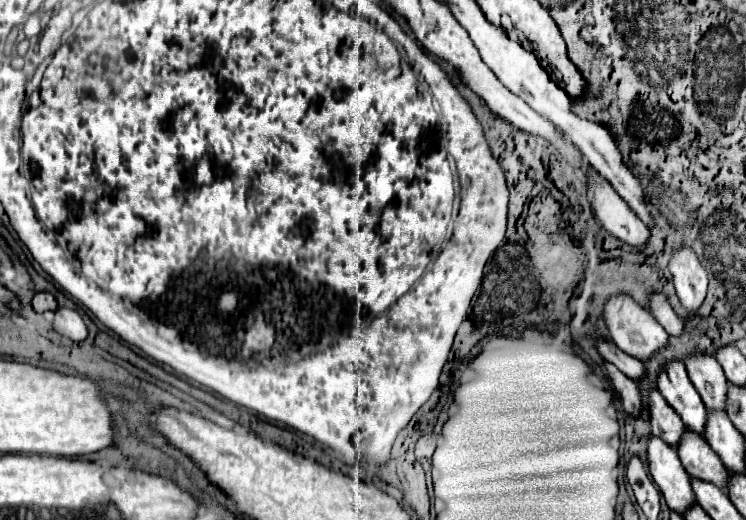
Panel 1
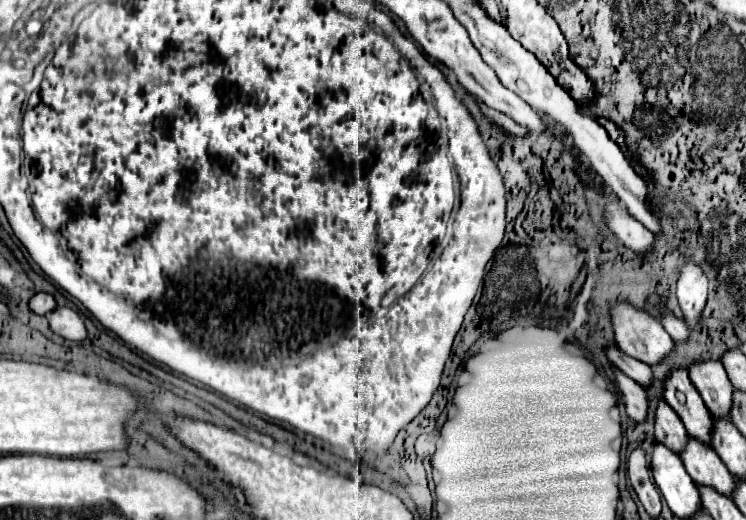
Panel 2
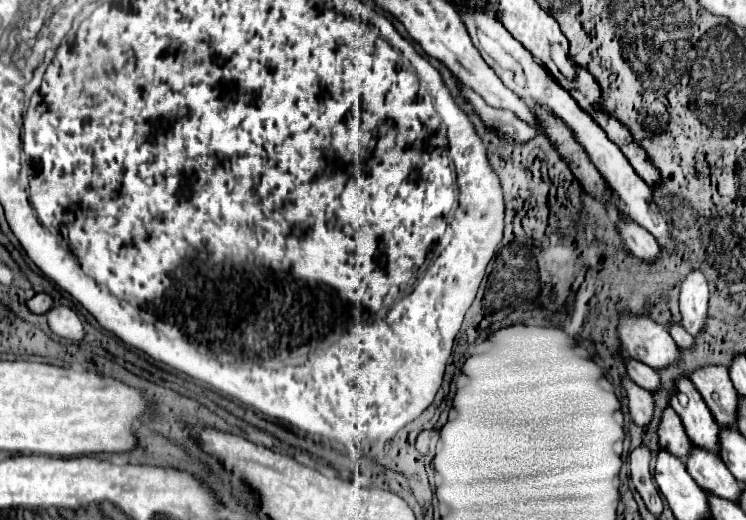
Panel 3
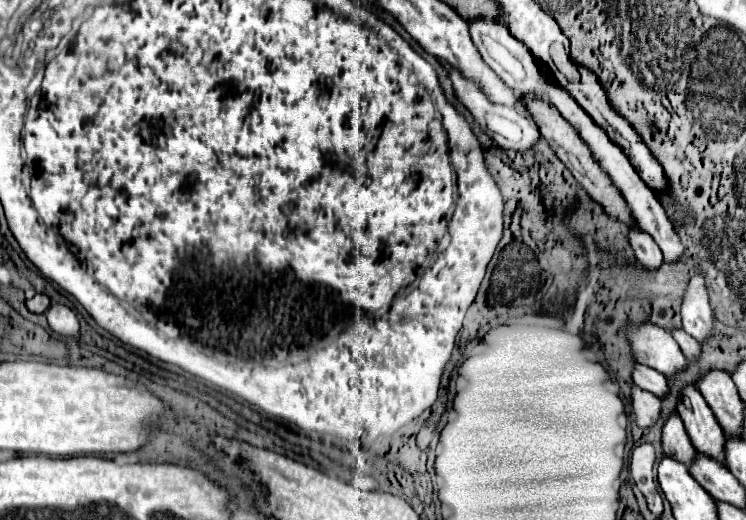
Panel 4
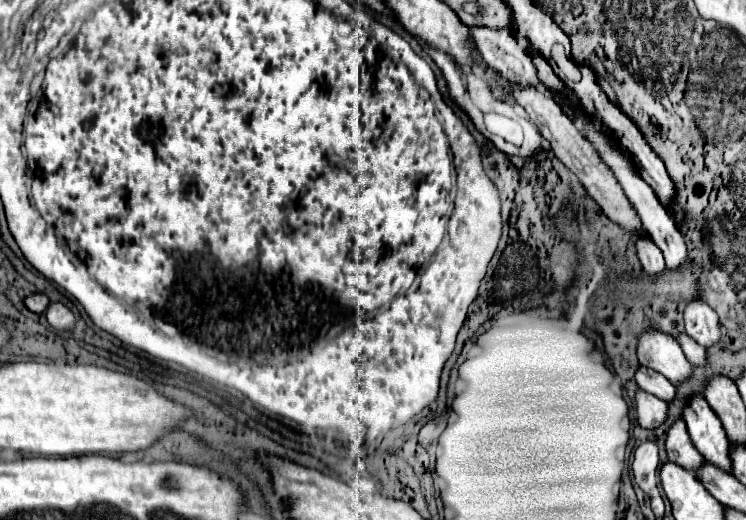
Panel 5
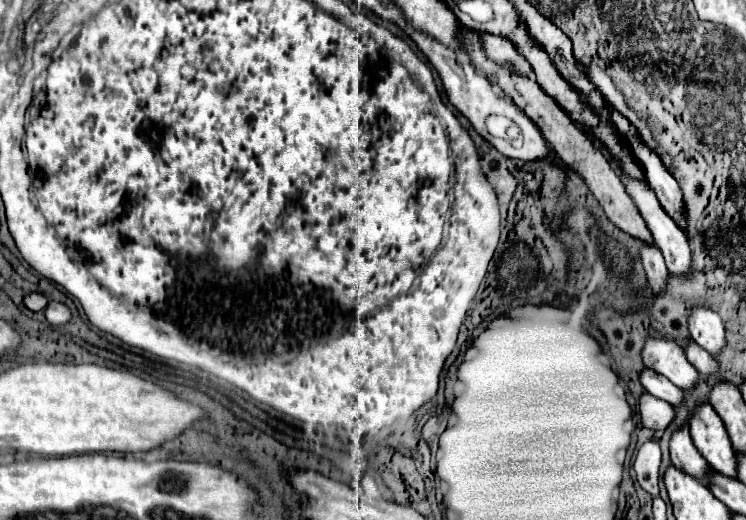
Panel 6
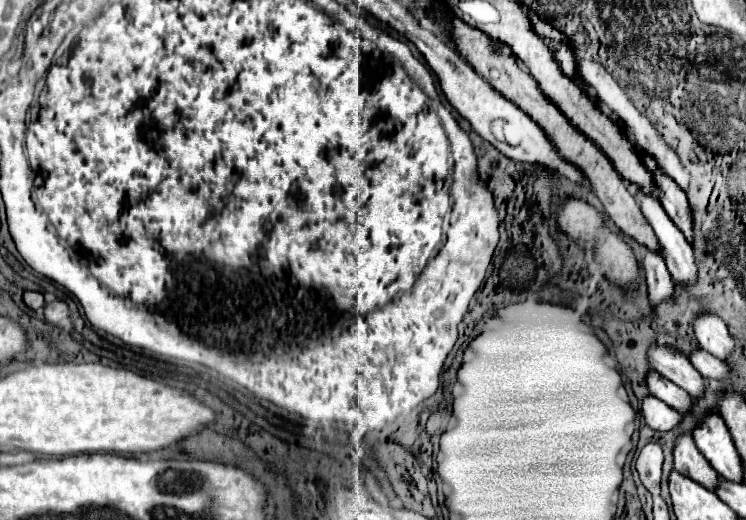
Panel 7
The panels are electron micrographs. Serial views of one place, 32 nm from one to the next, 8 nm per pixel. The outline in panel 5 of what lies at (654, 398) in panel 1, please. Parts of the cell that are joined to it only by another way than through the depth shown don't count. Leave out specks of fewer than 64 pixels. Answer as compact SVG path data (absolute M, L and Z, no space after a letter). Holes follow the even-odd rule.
M682 420L674 422L668 428L668 438L666 438L666 450L668 450L668 458L670 462L686 468L688 472L698 472L700 466L704 464L704 458L700 456L700 452L694 448L690 434L686 430L686 424Z

